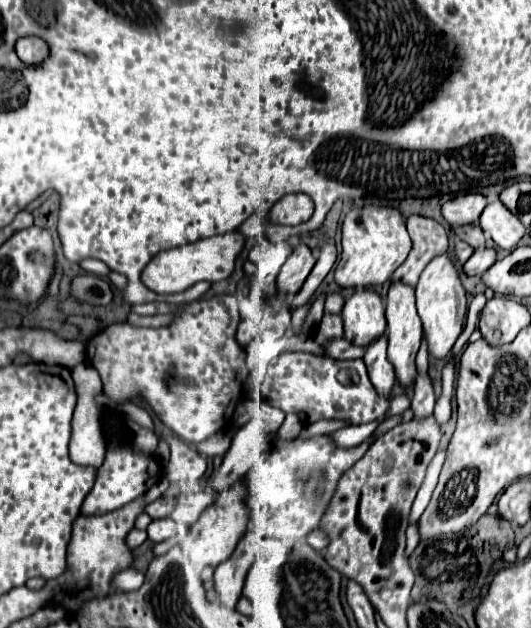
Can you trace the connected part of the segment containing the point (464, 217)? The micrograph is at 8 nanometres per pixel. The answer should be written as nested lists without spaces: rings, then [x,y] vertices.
[[[471,191],[469,195],[461,195],[461,197],[447,201],[441,207],[441,215],[455,229],[455,227],[475,223],[479,219],[481,211],[485,209],[485,205],[487,205],[487,199],[483,195],[479,195],[478,192]]]

